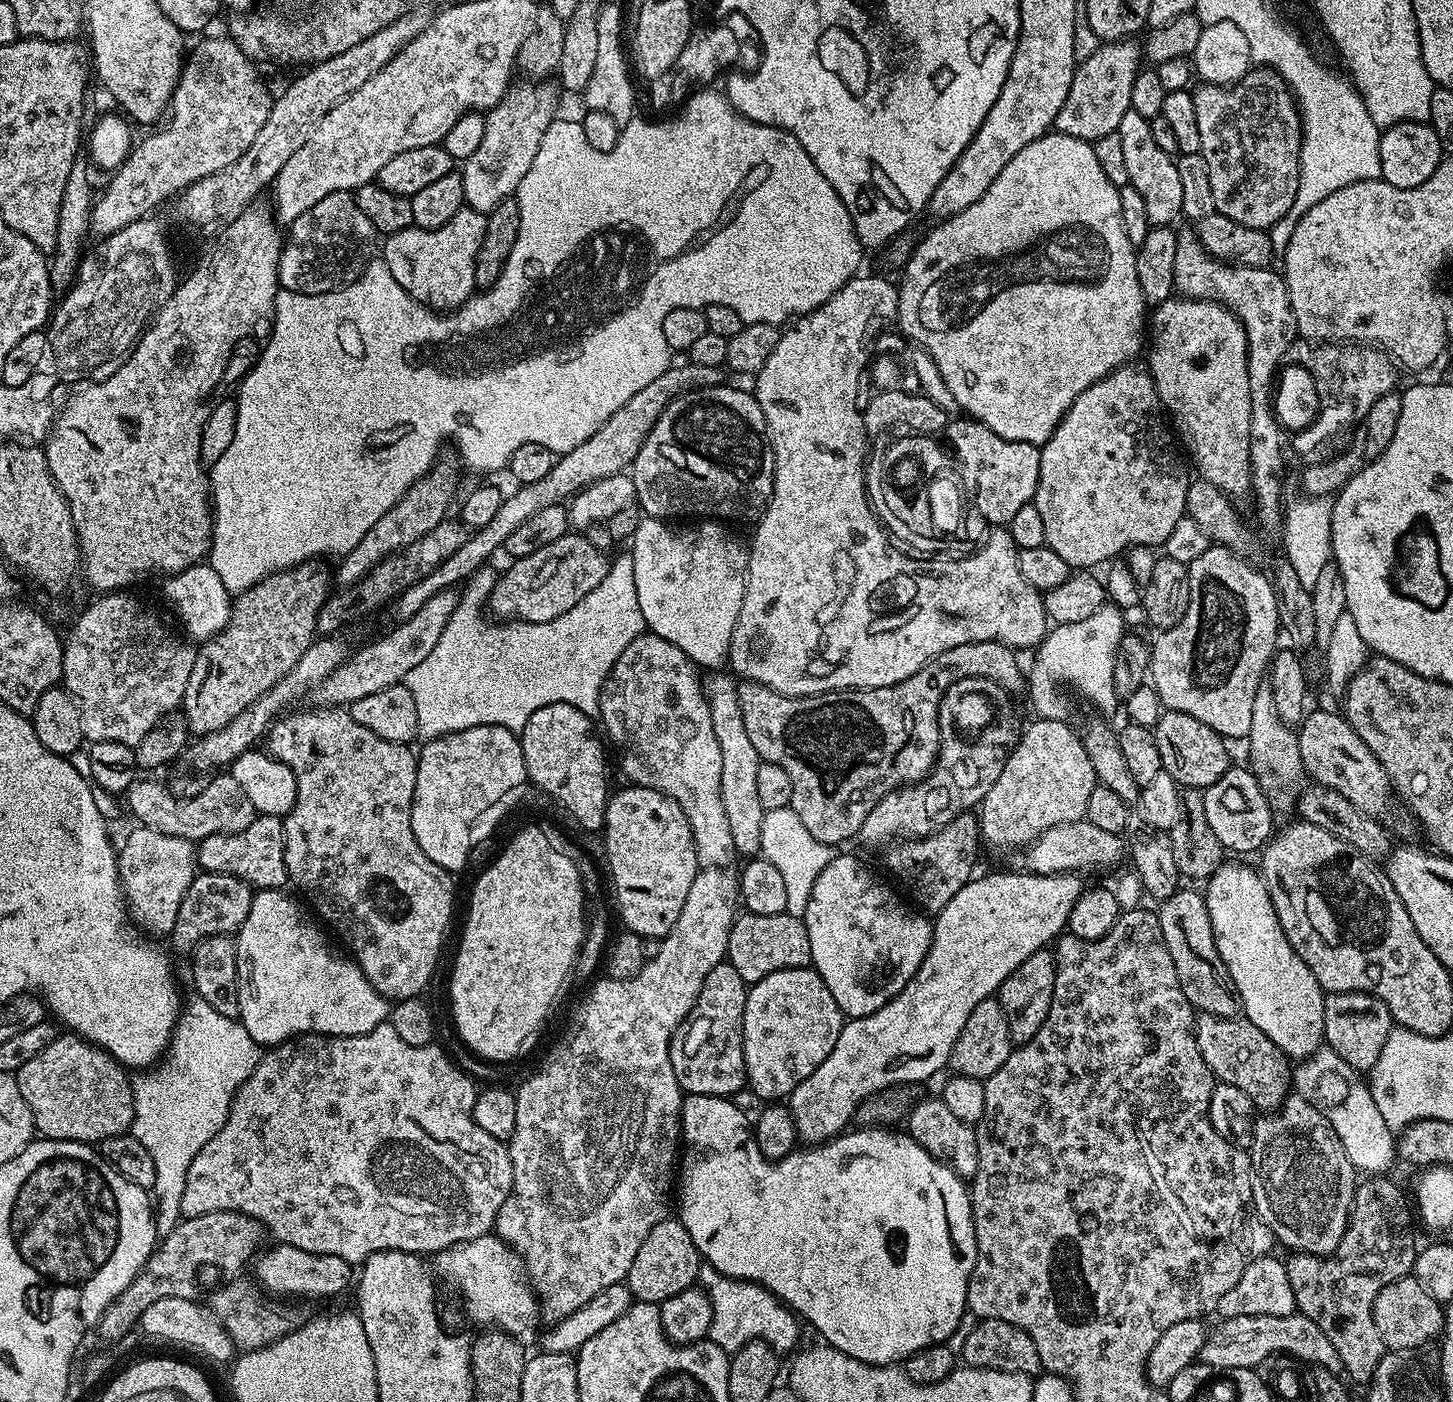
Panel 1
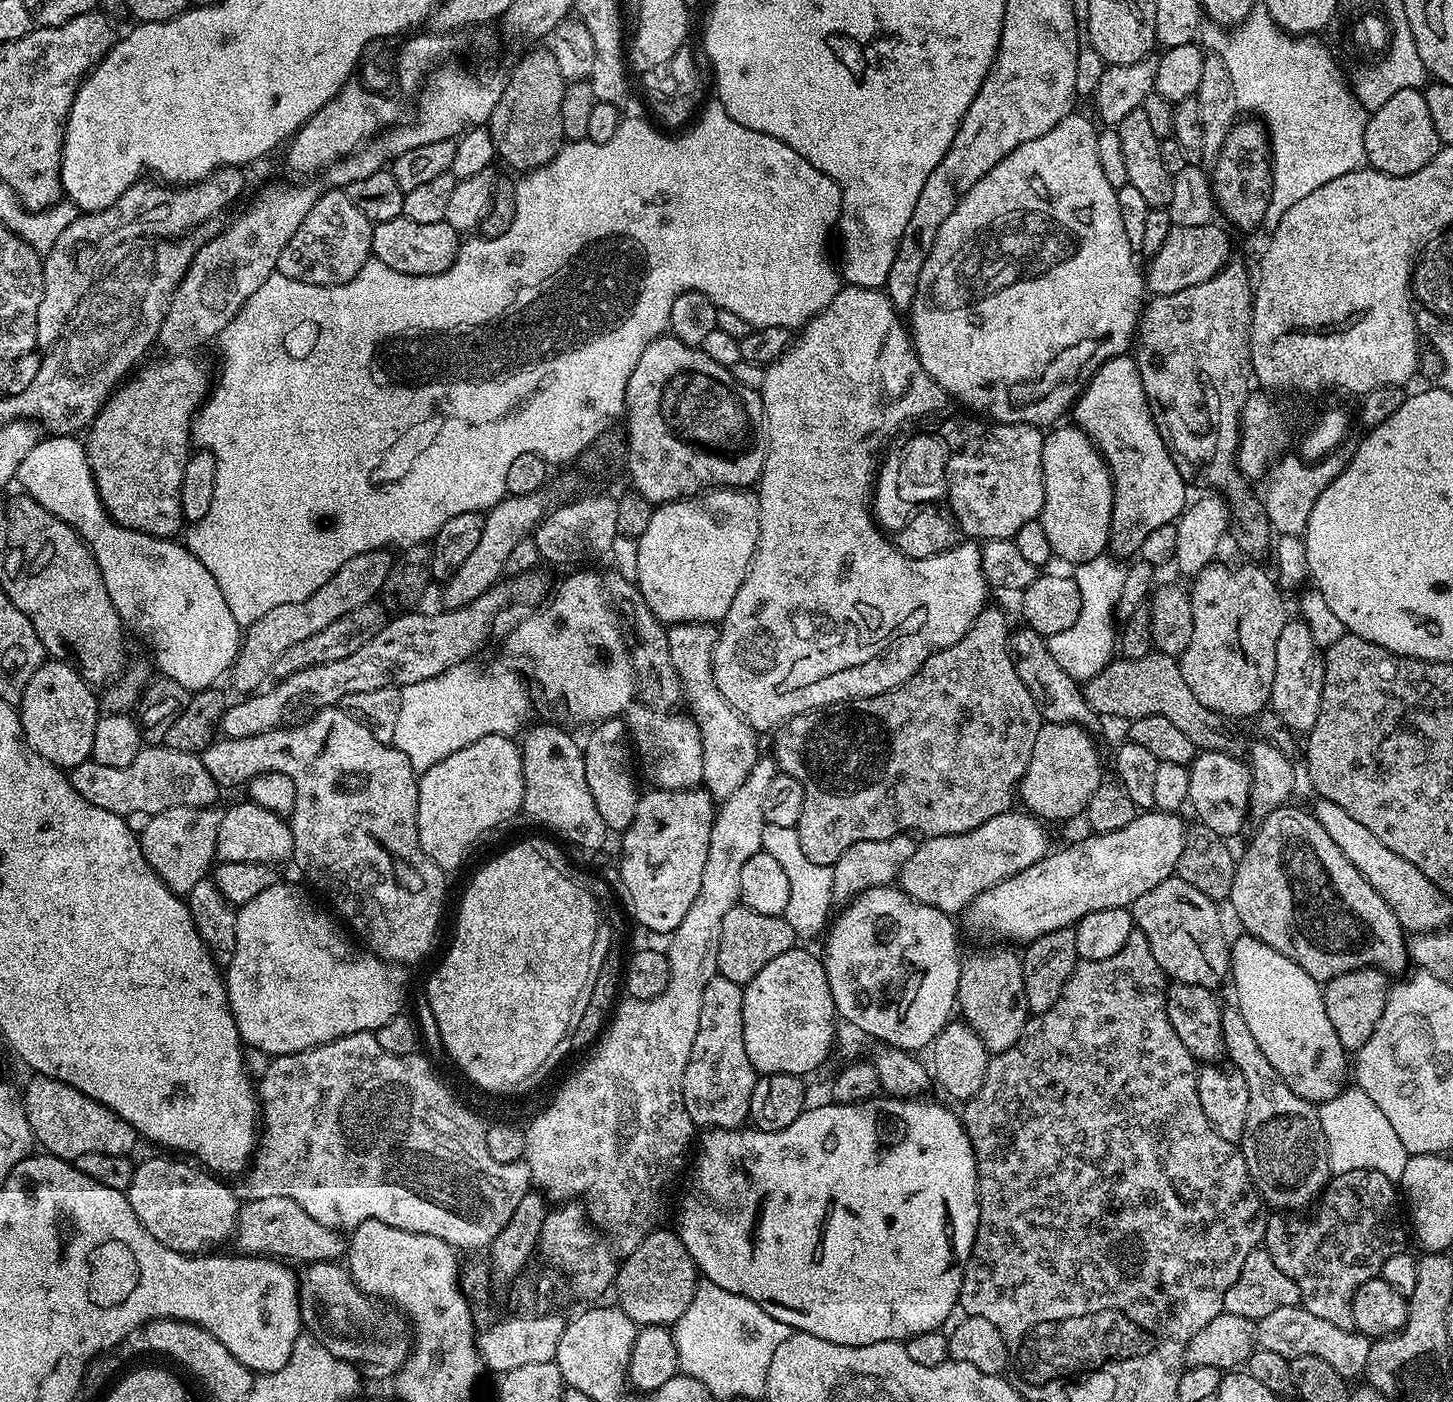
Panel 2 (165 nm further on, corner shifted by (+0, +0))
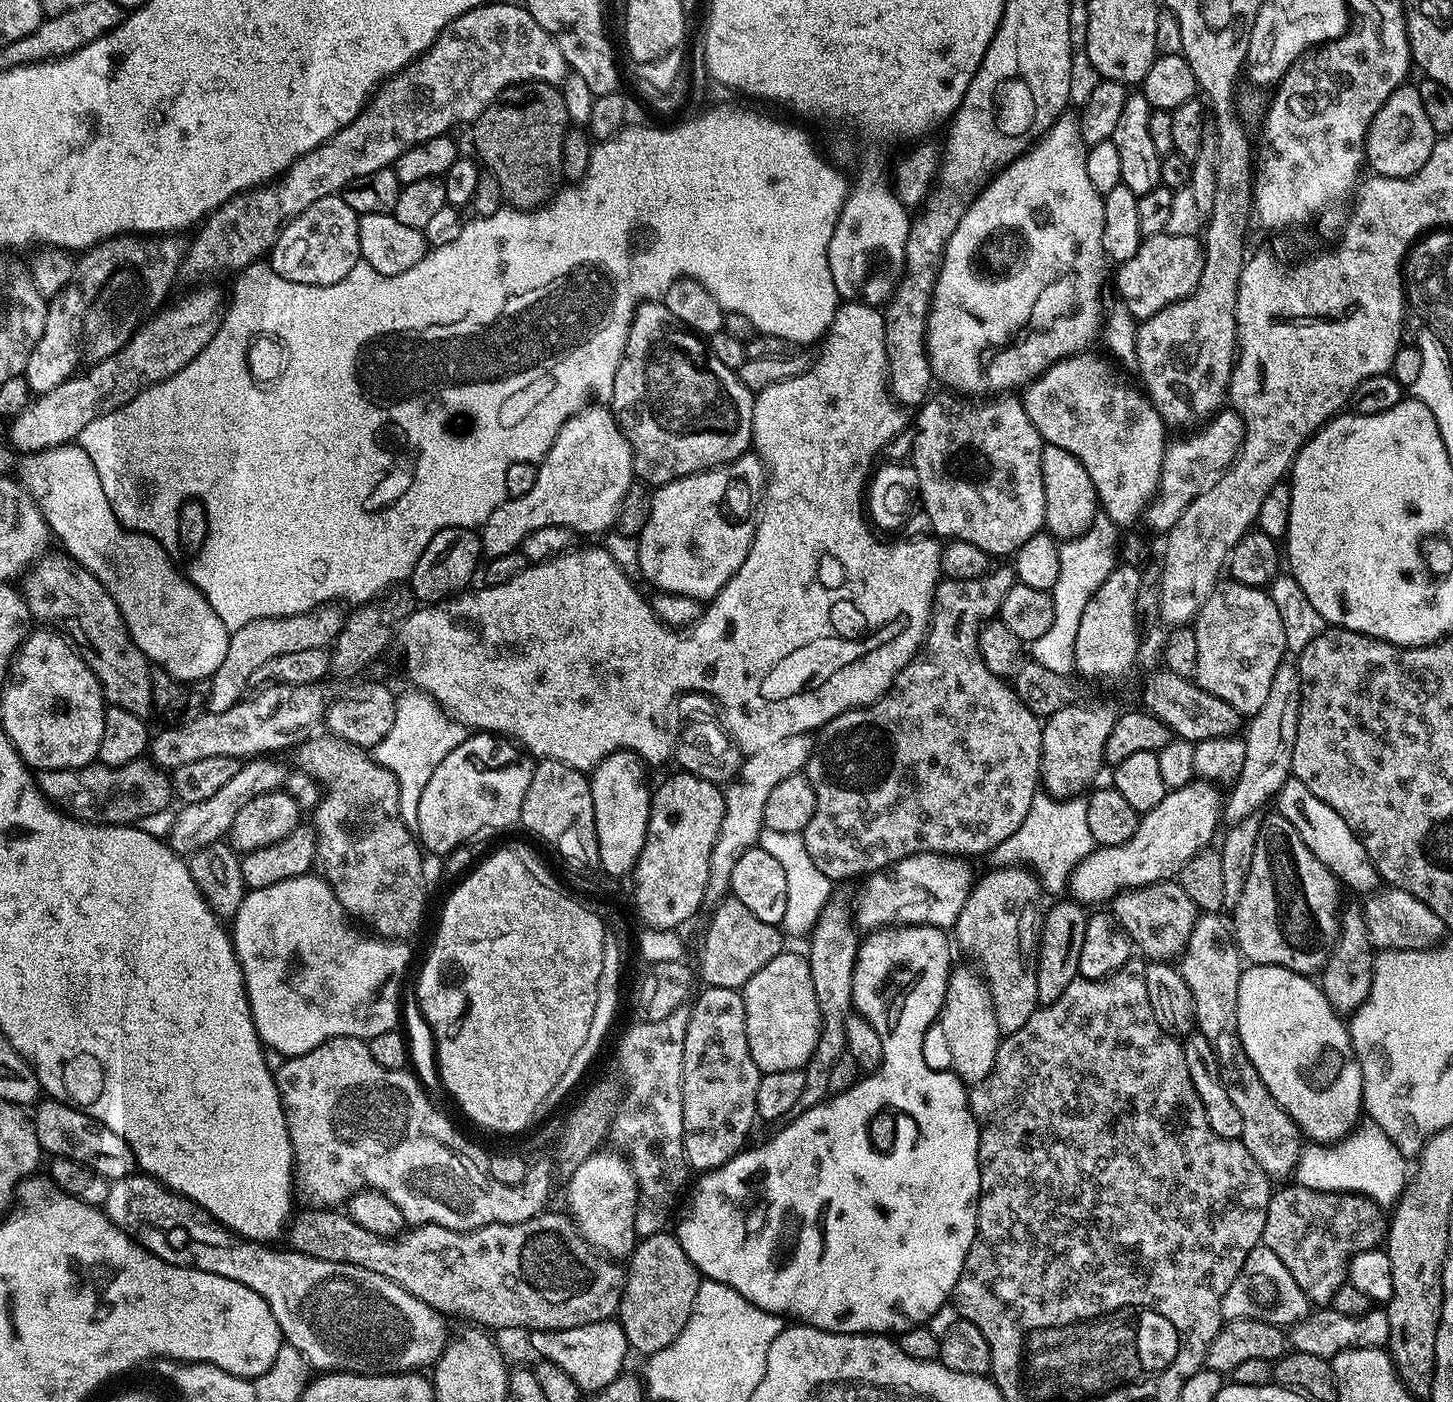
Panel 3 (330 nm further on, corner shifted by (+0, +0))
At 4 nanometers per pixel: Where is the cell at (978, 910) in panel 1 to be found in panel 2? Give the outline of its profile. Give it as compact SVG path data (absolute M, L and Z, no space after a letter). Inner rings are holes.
M1144 810L1130 822L1130 826L1122 826L1122 830L1088 834L1085 840L1064 848L1061 852L1049 851L1043 860L1034 862L1026 870L998 882L990 890L978 894L968 903L962 913L962 919L972 928L985 932L988 936L997 936L997 941L1037 940L1042 934L1050 934L1050 930L1070 928L1086 914L1094 914L1094 910L1107 908L1131 909L1132 903L1146 890L1154 890L1158 882L1169 880L1178 866L1178 858L1182 858L1182 846L1186 824L1175 812Z

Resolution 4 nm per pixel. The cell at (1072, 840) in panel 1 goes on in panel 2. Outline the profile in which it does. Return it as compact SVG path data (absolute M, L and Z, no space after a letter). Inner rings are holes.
M1016 811L998 814L969 832L930 836L917 843L914 854L910 854L908 861L900 867L898 886L920 904L934 906L949 914L963 913L975 896L1034 866L1034 862L1048 855L1050 845L1048 832L1043 828L1045 825L1031 814Z

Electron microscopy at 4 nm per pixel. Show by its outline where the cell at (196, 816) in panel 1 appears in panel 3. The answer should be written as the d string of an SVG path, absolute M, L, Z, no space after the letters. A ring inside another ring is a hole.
M143 759L117 768L99 762L81 768L46 768L35 773L34 782L60 812L85 824L132 826L150 814L165 811L174 800L169 773Z

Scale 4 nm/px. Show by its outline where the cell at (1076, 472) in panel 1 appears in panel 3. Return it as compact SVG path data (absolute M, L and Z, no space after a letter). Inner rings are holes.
M1045 444L1042 450L1042 486L1044 487L1044 528L1061 541L1072 540L1073 537L1082 535L1098 514L1096 487L1094 482L1090 482L1090 474L1086 474L1082 462L1078 462L1078 458L1074 458L1074 454L1070 454L1062 446Z

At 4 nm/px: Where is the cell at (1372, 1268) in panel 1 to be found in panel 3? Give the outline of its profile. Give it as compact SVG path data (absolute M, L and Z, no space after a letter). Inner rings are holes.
M1295 1182L1289 1188L1277 1187L1266 1210L1263 1247L1274 1250L1280 1261L1290 1270L1294 1282L1302 1286L1309 1302L1316 1306L1331 1305L1334 1294L1346 1283L1346 1265L1358 1252L1377 1247L1385 1239L1386 1218L1371 1200L1355 1194L1325 1194L1304 1188Z

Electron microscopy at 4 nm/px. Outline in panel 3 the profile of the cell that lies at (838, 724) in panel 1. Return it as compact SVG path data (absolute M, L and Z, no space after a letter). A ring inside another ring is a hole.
M1015 567L995 568L985 572L983 576L965 580L941 579L936 585L936 592L932 595L932 613L923 643L916 651L916 656L896 675L888 691L879 696L874 703L867 704L865 708L851 708L849 712L835 716L819 729L818 743L813 747L812 756L806 765L806 775L816 795L816 809L802 835L814 866L818 866L818 870L822 870L822 874L826 874L826 878L830 878L833 882L852 880L855 876L867 878L873 872L880 872L891 864L897 864L902 858L917 856L920 852L947 854L952 858L980 856L988 851L991 853L1000 844L1008 842L1022 826L1042 780L1040 751L1044 729L1041 717L1036 716L1022 704L1013 689L1007 683L1004 685L1005 681L994 675L980 657L976 620L984 622L995 617L1007 592L1018 582Z

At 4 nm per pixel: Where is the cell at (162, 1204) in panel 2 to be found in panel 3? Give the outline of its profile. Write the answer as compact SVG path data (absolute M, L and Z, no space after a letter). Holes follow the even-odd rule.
M133 1174L111 1181L102 1211L114 1226L118 1226L118 1230L167 1264L222 1274L222 1278L250 1286L250 1290L257 1292L270 1306L270 1314L274 1314L274 1322L278 1322L281 1337L302 1354L309 1369L369 1374L424 1370L427 1364L428 1367L435 1365L450 1338L450 1331L444 1326L445 1317L426 1302L414 1298L414 1294L402 1290L402 1286L390 1282L390 1278L382 1278L382 1274L374 1274L374 1270L366 1270L362 1266L326 1262L313 1256L303 1256L295 1250L275 1252L272 1249L275 1247L242 1240L221 1228L207 1212L169 1191L153 1176Z

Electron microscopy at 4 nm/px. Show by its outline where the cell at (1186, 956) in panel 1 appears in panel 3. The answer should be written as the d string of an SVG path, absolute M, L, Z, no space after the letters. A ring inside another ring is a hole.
M1178 882L1126 888L1112 897L1110 911L1119 920L1120 927L1127 932L1133 945L1139 951L1141 948L1152 962L1167 961L1172 958L1168 956L1175 957L1183 949L1198 915L1198 909L1190 894L1186 894L1186 890L1182 890Z

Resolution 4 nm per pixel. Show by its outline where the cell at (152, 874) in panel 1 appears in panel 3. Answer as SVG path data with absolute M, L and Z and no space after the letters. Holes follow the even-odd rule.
M275 755L258 756L241 763L238 774L218 790L218 794L206 798L206 802L194 802L185 804L177 811L170 833L170 847L181 854L191 854L202 846L223 841L231 833L234 818L238 818L238 810L246 806L255 796L261 796L267 792L275 792L285 787L290 771Z

